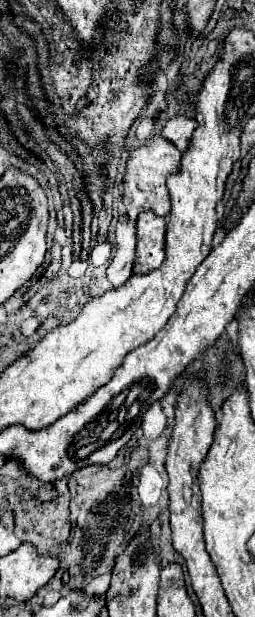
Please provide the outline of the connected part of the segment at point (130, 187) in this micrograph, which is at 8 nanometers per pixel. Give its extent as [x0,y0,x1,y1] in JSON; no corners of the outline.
[124,135,182,221]

